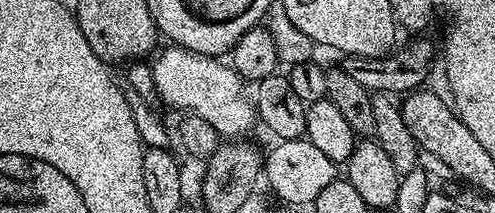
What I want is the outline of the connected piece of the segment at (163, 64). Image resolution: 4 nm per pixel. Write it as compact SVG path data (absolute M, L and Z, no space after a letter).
M170 44L167 47L152 62L156 92L161 101L212 124L223 139L238 140L249 135L246 133L259 121L258 111L255 103L246 99L247 83L242 81L233 65L208 54L185 50L183 46Z

